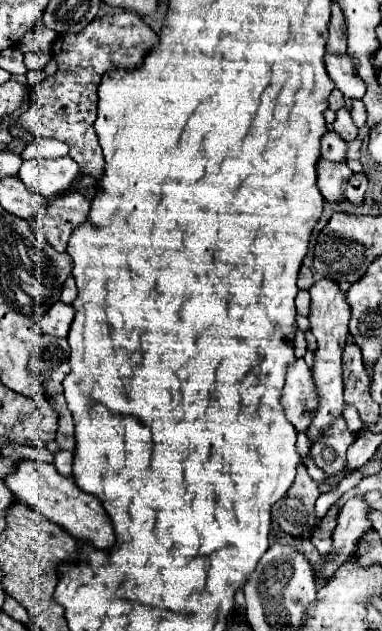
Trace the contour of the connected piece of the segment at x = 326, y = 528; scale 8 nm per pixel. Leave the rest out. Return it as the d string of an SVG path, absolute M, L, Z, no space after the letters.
M333 505L327 513L327 517L319 523L317 531L311 535L311 543L317 547L317 551L321 553L321 557L329 555L333 551L333 539L331 539L331 533L335 529L335 523L337 523L337 515L339 515L339 507Z

